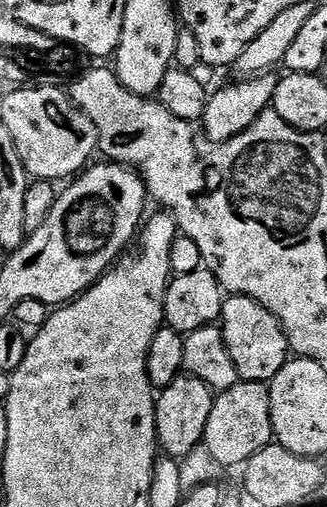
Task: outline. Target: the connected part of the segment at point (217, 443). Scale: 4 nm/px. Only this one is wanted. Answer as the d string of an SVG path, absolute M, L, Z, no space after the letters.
M239 380L237 385L215 396L212 415L208 415L204 443L208 451L212 451L212 459L216 459L216 463L223 467L245 466L246 461L256 455L256 451L274 440L272 399L267 382Z

